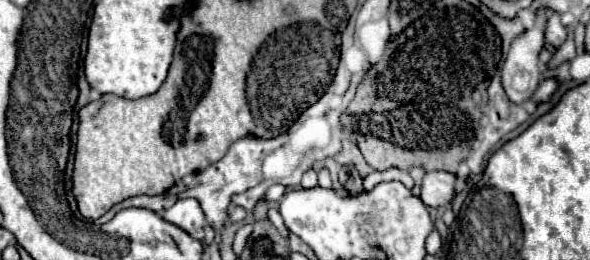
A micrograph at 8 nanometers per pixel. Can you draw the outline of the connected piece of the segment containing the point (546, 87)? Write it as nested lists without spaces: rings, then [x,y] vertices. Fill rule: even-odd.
[[[547,77],[547,79],[543,79],[543,81],[539,83],[539,87],[537,87],[533,99],[535,99],[537,103],[541,103],[541,101],[549,101],[549,97],[553,95],[553,91],[555,91],[557,87],[559,87],[557,77]]]

